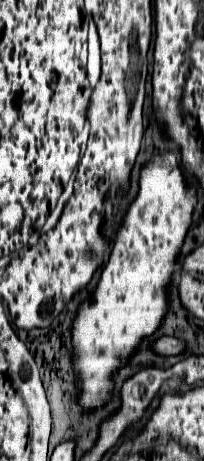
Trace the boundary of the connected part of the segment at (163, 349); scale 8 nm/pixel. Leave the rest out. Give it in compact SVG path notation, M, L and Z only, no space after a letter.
M161 336L161 338L157 338L155 342L153 342L153 352L155 354L161 354L161 356L171 356L171 354L179 354L179 352L183 352L183 348L185 348L185 344L181 342L181 340L177 340L177 338L171 338L171 336Z

